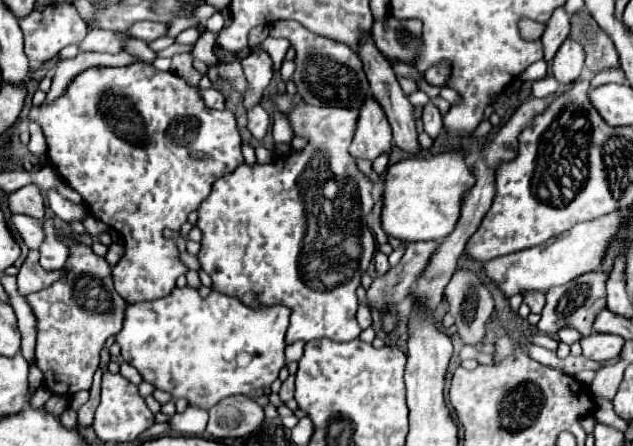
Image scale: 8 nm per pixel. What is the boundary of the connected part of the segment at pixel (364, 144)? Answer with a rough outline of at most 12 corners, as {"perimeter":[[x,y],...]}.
{"perimeter":[[368,97],[350,155],[374,161],[392,149],[390,123]]}

